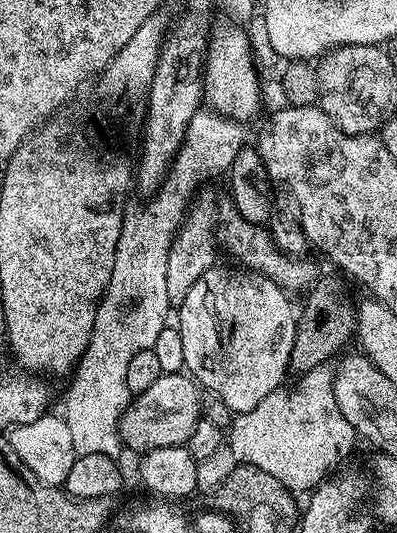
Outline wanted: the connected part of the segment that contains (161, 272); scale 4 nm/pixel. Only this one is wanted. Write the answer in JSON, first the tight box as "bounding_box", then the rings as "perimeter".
{"bounding_box":[64,108,247,457],"perimeter":[[[200,108],[192,120],[188,120],[188,132],[178,148],[178,155],[170,166],[161,185],[153,191],[152,197],[139,210],[127,209],[122,216],[122,231],[116,240],[116,260],[112,268],[112,280],[108,284],[102,301],[98,304],[96,320],[92,328],[90,343],[78,365],[72,371],[69,379],[70,388],[66,392],[66,411],[64,417],[68,430],[72,435],[73,448],[77,455],[108,455],[117,457],[121,448],[118,424],[122,413],[132,401],[128,384],[128,364],[132,364],[132,356],[141,350],[157,347],[158,337],[166,326],[166,317],[171,317],[172,295],[168,292],[168,252],[170,244],[188,209],[195,197],[198,182],[205,178],[214,178],[217,174],[225,175],[231,169],[237,154],[247,145],[247,128],[241,121],[226,118],[209,108]]]}

